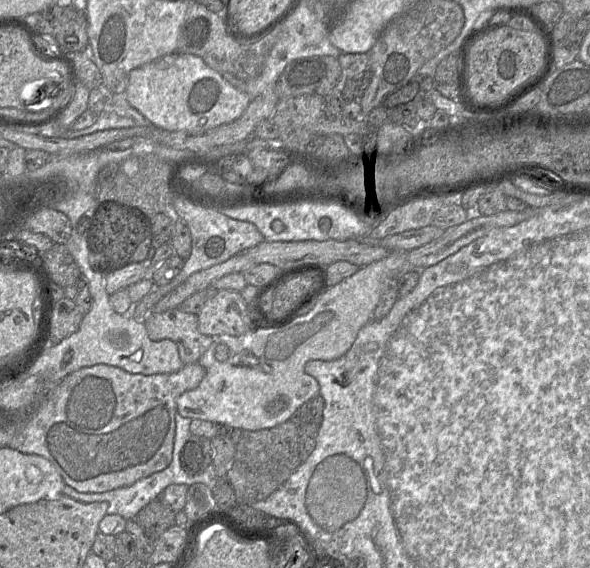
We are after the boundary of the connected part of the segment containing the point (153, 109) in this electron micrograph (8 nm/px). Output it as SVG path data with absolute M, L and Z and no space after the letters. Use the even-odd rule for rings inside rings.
M173 52L130 71L125 91L127 101L138 110L151 125L168 130L202 133L239 118L250 102L250 96L229 84L222 75L210 68L196 55Z

